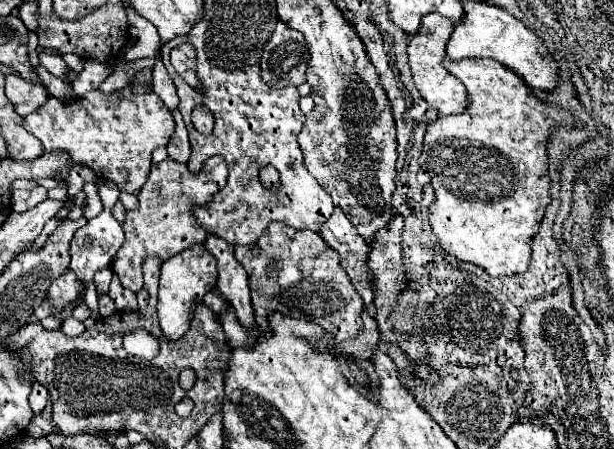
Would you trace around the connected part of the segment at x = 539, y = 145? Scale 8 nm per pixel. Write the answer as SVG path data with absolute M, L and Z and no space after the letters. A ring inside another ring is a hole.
M444 59L442 67L466 87L468 107L458 115L442 115L426 127L418 165L430 175L436 193L434 203L428 207L432 233L442 249L456 255L458 261L484 267L490 277L524 273L530 263L530 241L538 231L544 207L550 203L546 139L556 125L572 125L574 119L566 109L544 105L522 77L494 59Z

